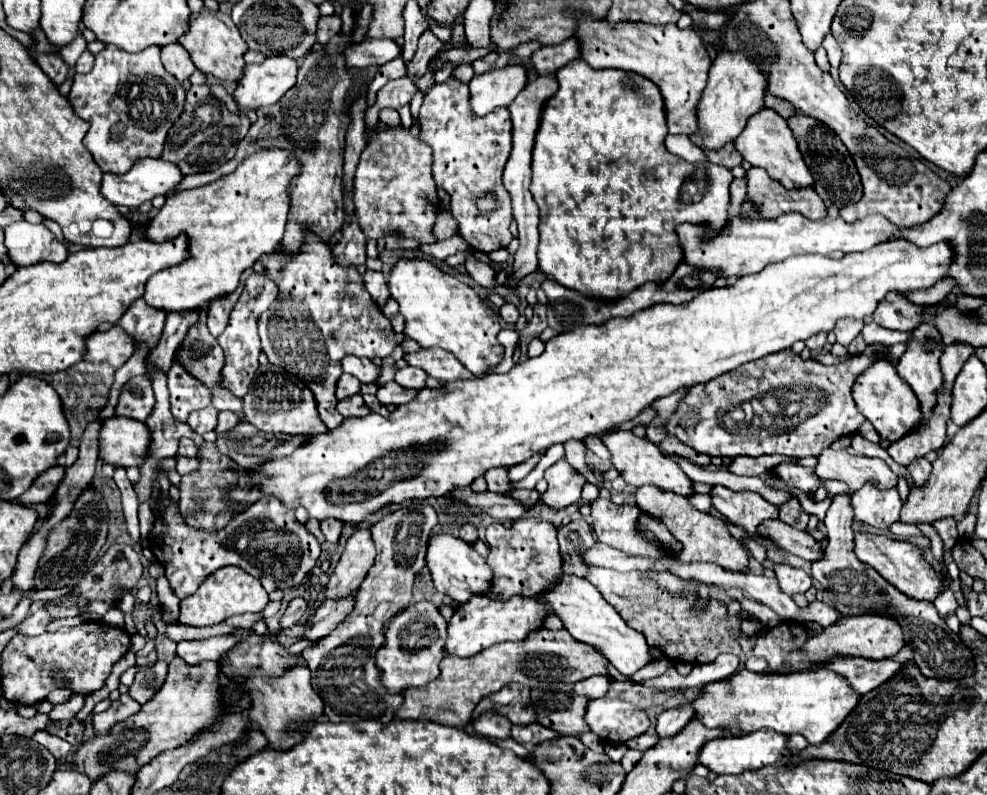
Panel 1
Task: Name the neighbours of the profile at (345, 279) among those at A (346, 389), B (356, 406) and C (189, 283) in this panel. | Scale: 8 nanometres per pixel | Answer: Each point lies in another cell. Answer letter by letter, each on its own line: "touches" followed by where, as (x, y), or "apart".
A: touches (336, 387)
B: touches (338, 411)
C: touches (265, 254)

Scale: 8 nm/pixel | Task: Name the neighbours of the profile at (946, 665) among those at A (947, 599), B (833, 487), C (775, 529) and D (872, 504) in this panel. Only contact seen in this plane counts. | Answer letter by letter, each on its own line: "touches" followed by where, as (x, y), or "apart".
A: touches (937, 612)
B: touches (843, 494)
C: touches (822, 557)
D: touches (851, 508)

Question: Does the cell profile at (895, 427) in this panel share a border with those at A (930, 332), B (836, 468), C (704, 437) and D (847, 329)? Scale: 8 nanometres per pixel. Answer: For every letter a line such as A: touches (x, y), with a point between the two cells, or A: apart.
A: touches (909, 387)
B: apart
C: touches (853, 386)
D: apart

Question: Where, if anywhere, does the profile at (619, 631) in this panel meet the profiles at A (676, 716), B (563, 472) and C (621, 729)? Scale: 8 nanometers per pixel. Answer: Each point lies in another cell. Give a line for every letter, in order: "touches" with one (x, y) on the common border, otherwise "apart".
A: apart
B: apart
C: apart

